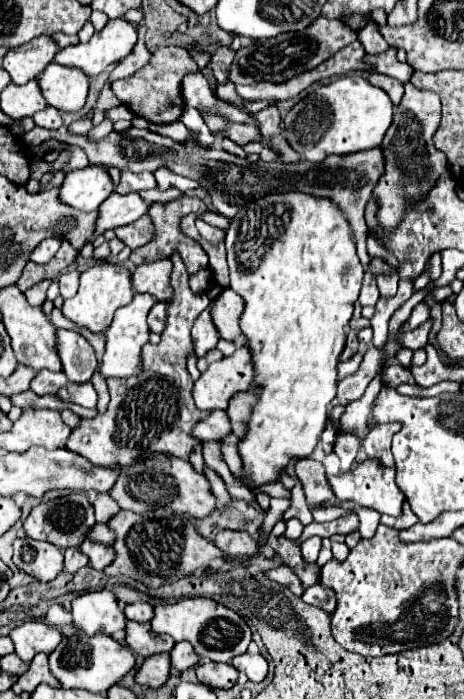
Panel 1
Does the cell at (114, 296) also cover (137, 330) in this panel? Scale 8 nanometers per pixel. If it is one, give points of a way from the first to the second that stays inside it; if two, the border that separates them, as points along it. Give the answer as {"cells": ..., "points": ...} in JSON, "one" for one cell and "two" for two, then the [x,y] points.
{"cells":"two","points":[[105,332],[111,325],[114,313],[120,307],[131,303],[135,292]]}

